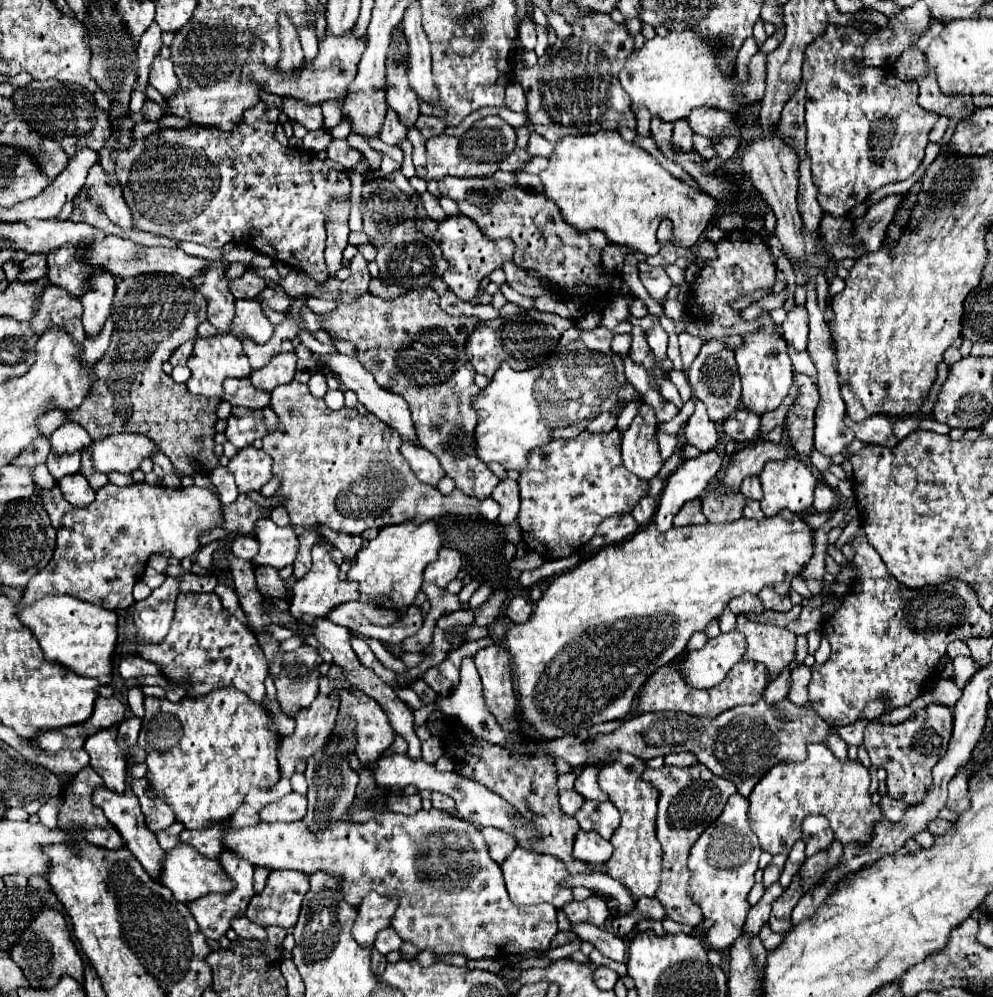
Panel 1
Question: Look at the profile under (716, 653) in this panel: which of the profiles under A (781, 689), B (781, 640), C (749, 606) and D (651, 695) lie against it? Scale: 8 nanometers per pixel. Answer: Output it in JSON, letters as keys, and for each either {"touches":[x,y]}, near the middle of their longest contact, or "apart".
{"A":"apart","B":{"touches":[745,642]},"C":"apart","D":{"touches":[703,688]}}

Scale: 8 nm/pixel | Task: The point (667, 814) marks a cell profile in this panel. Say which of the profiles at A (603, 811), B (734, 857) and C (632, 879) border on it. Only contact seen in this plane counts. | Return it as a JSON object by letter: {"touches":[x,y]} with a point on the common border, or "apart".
{"A":"apart","B":{"touches":[689,854]},"C":{"touches":[655,826]}}

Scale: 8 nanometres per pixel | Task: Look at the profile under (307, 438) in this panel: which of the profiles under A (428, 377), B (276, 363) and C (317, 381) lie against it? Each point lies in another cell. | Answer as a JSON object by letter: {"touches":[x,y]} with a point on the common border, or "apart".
{"A":{"touches":[470,495]},"B":{"touches":[283,384]},"C":{"touches":[311,393]}}

